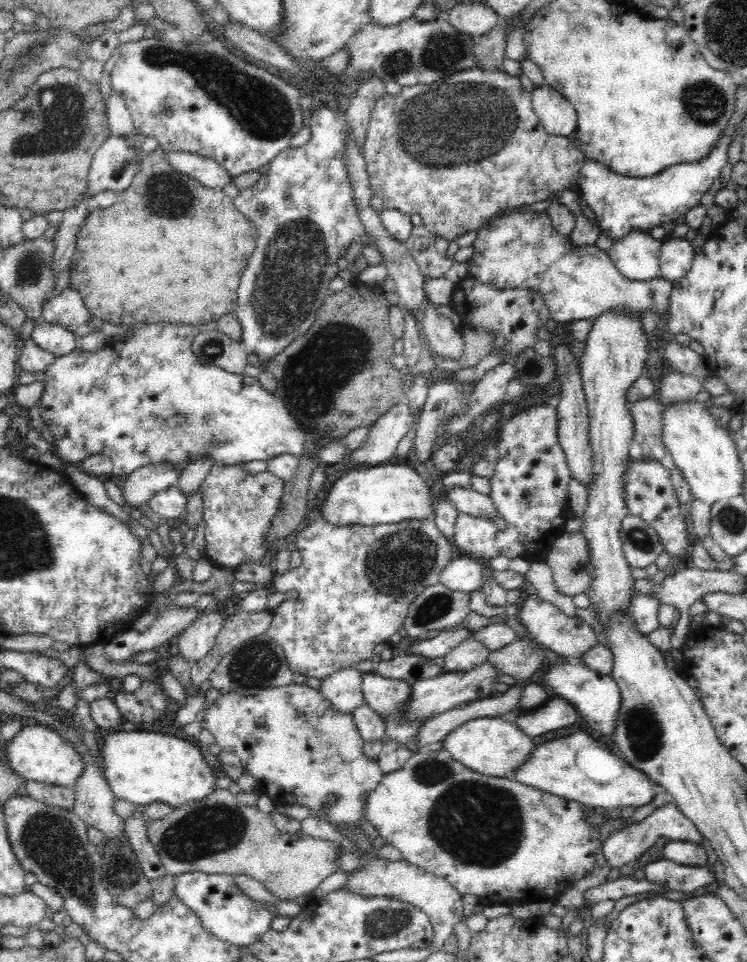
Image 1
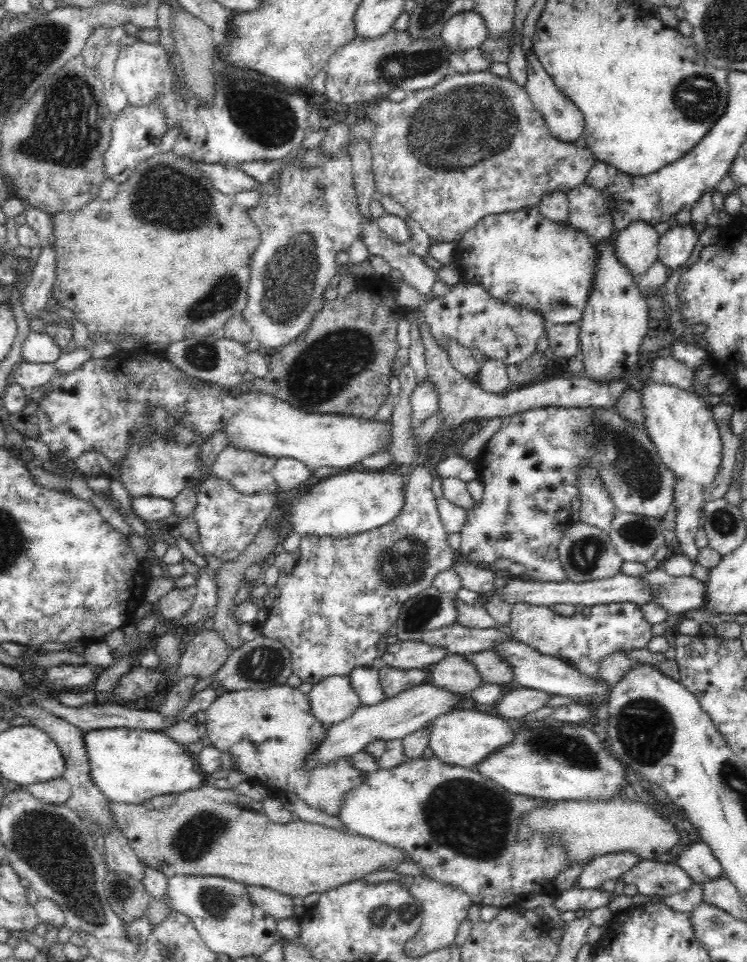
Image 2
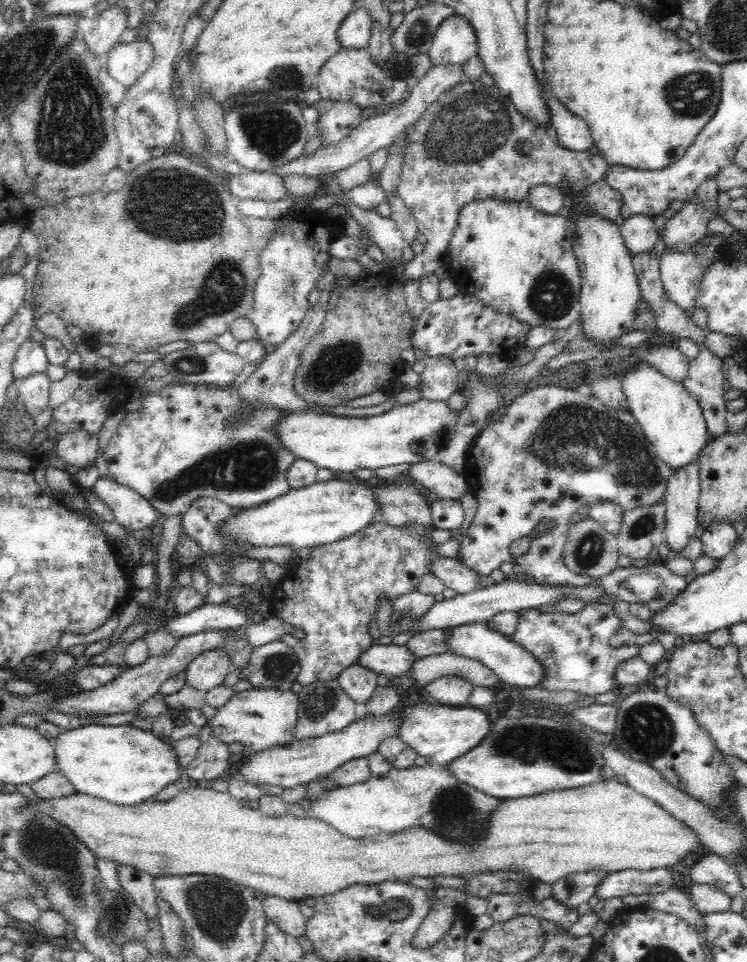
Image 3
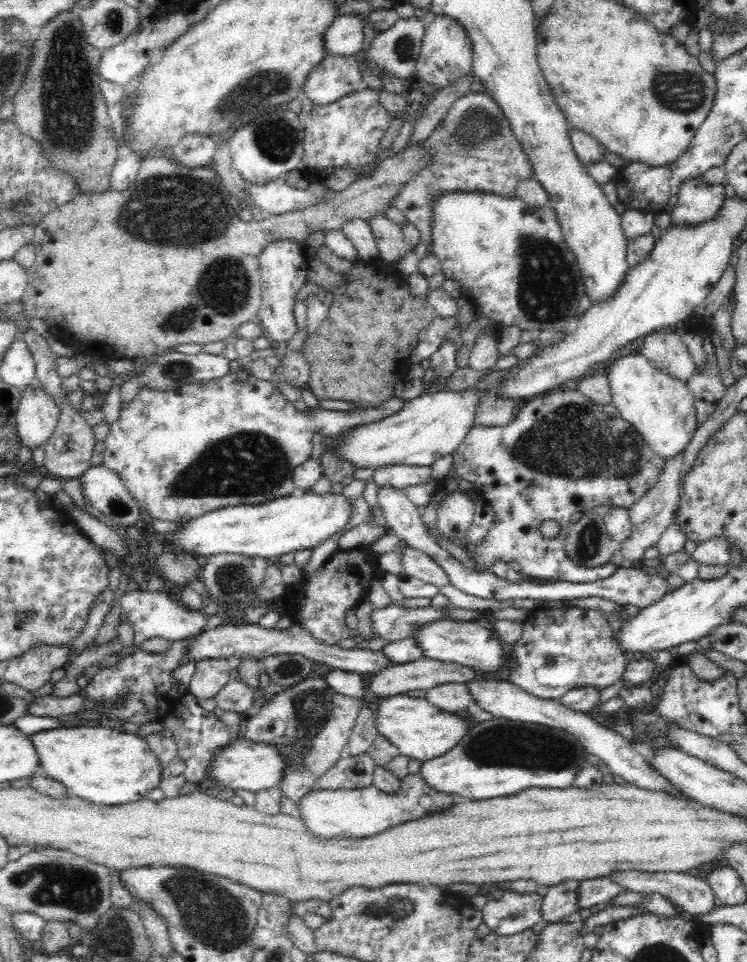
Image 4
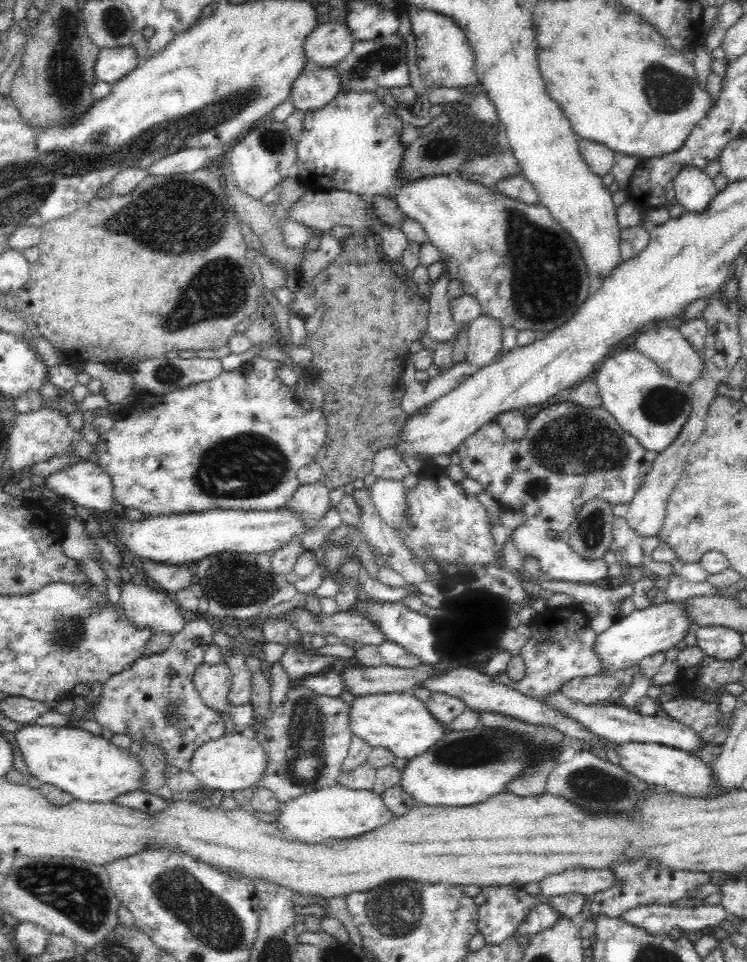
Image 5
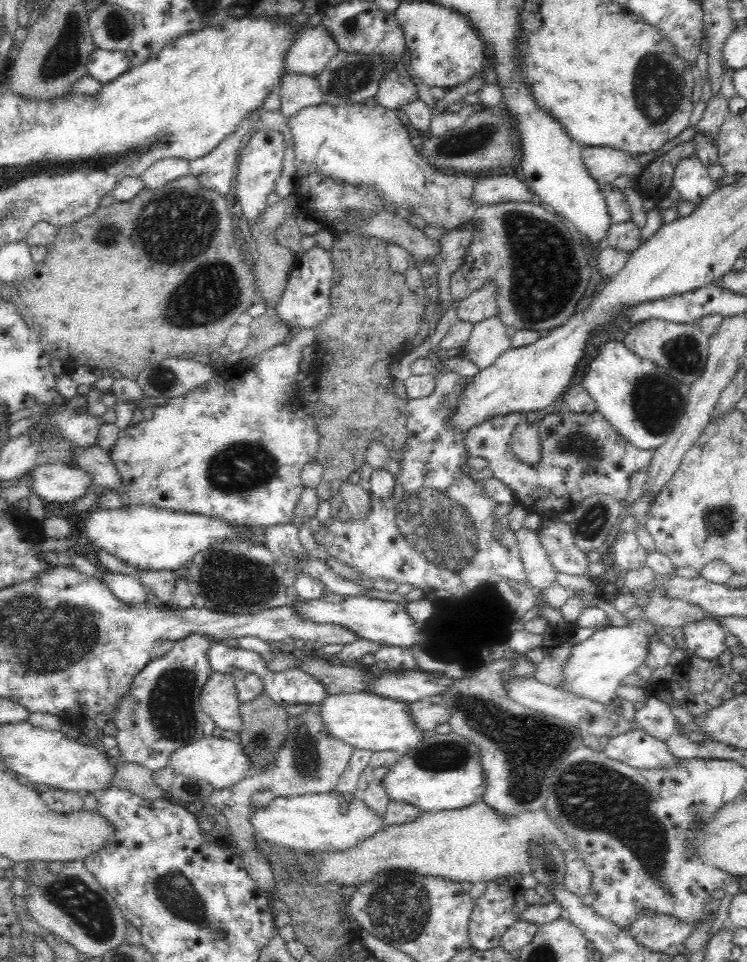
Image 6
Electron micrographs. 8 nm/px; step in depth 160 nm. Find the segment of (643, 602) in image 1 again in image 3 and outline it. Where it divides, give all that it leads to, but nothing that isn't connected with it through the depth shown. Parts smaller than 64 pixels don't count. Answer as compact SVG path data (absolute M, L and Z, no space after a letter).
M587 603L580 611L576 613L561 613L560 611L550 611L541 613L536 609L524 609L519 613L519 623L516 632L510 636L510 639L516 644L522 645L542 667L542 680L538 682L540 689L546 691L560 692L569 690L579 692L585 696L596 696L608 692L617 684L615 679L616 668L625 660L638 656L638 646L613 647L610 645L610 638L614 636L620 626L620 622L610 604Z

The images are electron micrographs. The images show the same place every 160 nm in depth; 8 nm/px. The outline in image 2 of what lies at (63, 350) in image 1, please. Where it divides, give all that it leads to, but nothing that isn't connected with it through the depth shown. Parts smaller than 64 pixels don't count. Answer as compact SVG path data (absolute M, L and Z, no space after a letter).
M30 332L21 348L20 364L53 364L61 351L45 332Z

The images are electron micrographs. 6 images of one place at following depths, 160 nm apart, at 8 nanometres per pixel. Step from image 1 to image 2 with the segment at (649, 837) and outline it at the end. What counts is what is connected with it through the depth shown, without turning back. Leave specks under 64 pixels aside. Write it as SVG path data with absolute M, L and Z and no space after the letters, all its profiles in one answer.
M634 854L598 856L584 865L574 887L588 890L600 889L604 882L617 881L621 874L630 870L638 862L639 859Z

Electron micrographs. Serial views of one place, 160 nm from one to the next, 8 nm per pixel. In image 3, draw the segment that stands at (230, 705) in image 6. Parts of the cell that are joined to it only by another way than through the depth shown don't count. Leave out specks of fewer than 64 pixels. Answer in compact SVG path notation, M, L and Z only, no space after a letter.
M223 648L203 652L186 667L186 682L188 686L207 693L222 686L232 670L231 660Z

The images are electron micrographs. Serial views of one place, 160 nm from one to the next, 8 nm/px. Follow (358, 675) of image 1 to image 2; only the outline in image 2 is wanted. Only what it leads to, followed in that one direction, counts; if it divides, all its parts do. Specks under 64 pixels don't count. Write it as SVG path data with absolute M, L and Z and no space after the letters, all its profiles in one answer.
M329 676L310 688L310 711L324 728L338 724L361 707L356 691L350 686L348 676Z

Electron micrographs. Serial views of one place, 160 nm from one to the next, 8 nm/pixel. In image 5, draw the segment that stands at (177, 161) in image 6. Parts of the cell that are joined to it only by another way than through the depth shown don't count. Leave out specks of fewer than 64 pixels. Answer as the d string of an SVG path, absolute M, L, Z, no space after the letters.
M184 149L160 158L145 169L146 174L156 176L190 174L196 169L204 169L204 164L211 153L208 149Z

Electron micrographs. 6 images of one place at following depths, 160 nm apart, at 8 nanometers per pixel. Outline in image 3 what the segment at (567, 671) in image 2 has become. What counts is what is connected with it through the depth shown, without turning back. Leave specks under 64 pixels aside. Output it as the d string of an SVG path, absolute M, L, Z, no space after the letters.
M485 621L448 628L444 635L446 635L446 640L444 640L446 651L486 665L498 677L498 680L514 686L522 686L522 688L534 688L544 676L540 663L522 645L516 644L505 634L490 629Z

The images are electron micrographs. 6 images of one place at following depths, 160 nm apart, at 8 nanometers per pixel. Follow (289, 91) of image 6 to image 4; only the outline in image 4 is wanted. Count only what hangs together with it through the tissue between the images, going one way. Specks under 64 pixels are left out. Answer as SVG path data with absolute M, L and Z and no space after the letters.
M326 54L316 64L302 86L301 97L312 101L312 106L324 106L337 102L364 85L355 56Z

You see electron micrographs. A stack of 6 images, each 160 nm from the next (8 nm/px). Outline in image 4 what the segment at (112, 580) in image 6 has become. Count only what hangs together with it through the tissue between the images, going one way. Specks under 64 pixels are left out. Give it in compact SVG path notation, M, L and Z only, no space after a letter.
M131 586L121 598L121 615L132 625L134 634L131 645L122 647L120 652L105 656L97 663L100 669L113 667L120 660L128 655L137 652L141 648L142 642L152 637L160 637L174 642L188 636L196 636L200 634L200 630L206 626L206 613L203 610L191 611L179 602L171 599L168 594L163 592L139 591Z

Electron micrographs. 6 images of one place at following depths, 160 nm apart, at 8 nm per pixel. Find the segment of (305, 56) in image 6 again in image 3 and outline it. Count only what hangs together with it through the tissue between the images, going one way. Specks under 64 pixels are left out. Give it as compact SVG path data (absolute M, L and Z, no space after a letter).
M364 7L353 8L336 30L340 48L366 49L371 26L372 21L366 9Z

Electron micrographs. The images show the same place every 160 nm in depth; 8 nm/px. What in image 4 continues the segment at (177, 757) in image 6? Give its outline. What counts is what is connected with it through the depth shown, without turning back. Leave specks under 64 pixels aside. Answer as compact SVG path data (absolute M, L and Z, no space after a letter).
M242 735L233 737L224 748L212 754L208 762L210 776L218 781L221 788L234 792L246 790L255 794L260 790L276 787L283 778L284 766L288 766L288 761L278 753L276 747L248 740Z

